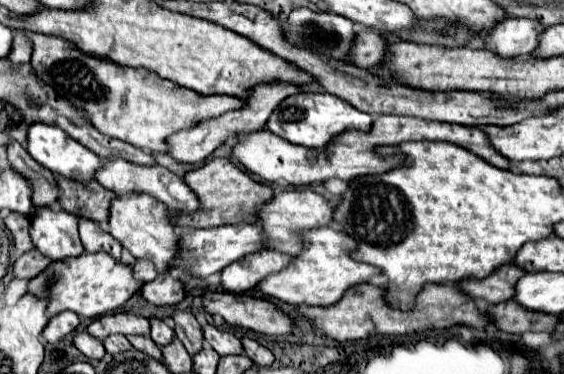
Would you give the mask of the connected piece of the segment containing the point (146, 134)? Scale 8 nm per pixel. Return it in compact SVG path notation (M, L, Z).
M29 32L27 36L33 40L31 66L35 74L43 82L49 82L75 108L83 110L101 134L129 142L141 150L169 152L167 140L171 134L245 106L245 102L235 96L205 98L201 94L193 94L189 88L177 86L175 82L157 78L157 74L149 70L127 68L107 58L83 54L59 36Z

